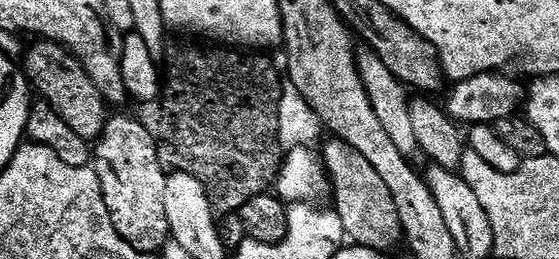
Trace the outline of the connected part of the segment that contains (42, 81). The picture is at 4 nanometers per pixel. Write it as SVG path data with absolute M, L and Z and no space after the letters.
M36 39L33 42L24 61L22 60L22 68L31 88L35 92L37 89L40 92L39 96L47 101L50 107L54 107L58 115L62 115L62 120L65 121L66 127L70 127L70 131L82 135L82 139L86 142L95 142L104 133L110 109L104 96L98 91L94 79L90 79L80 60L63 45L43 39Z

